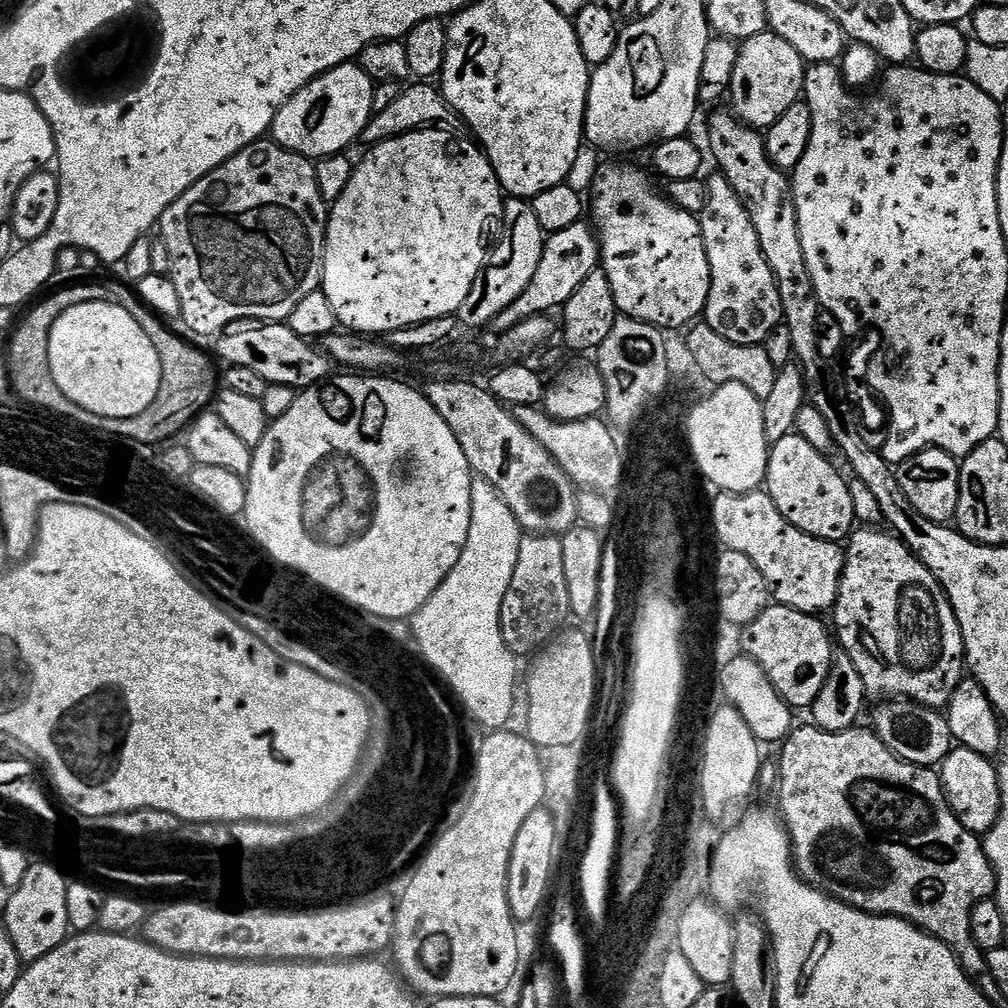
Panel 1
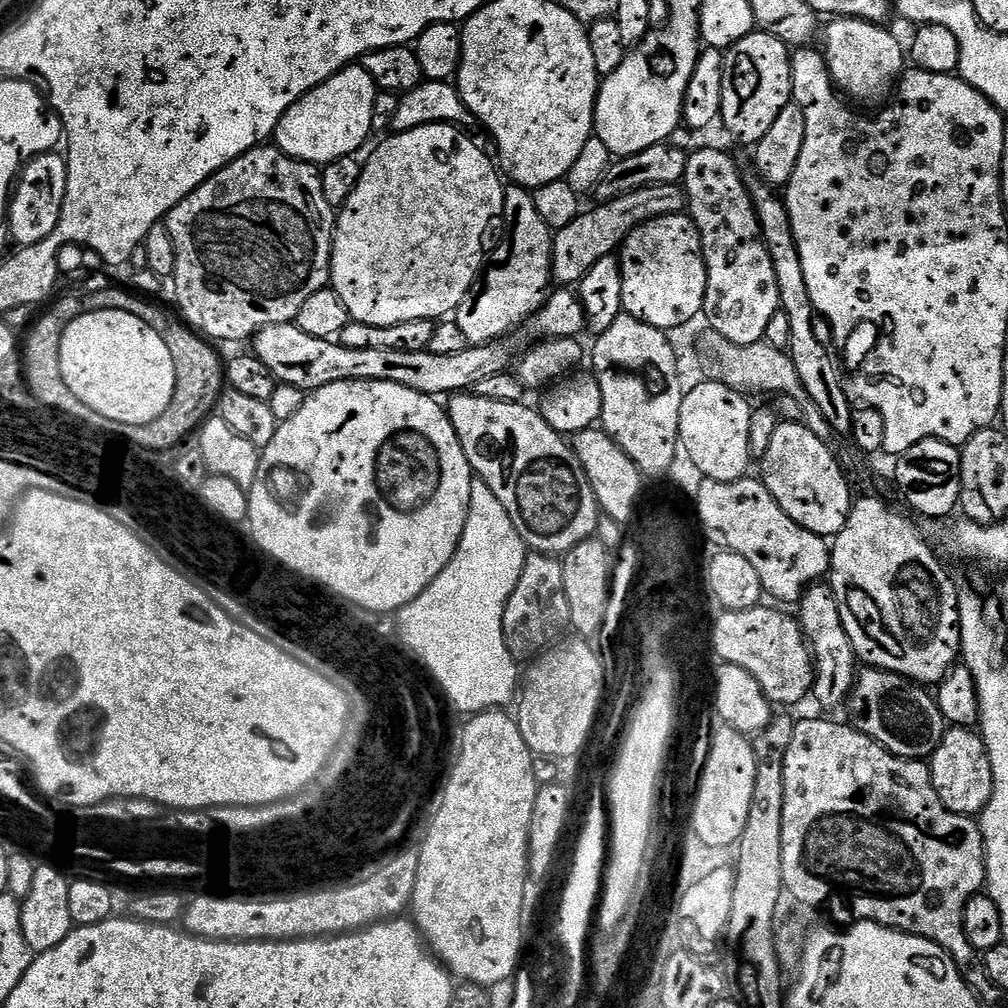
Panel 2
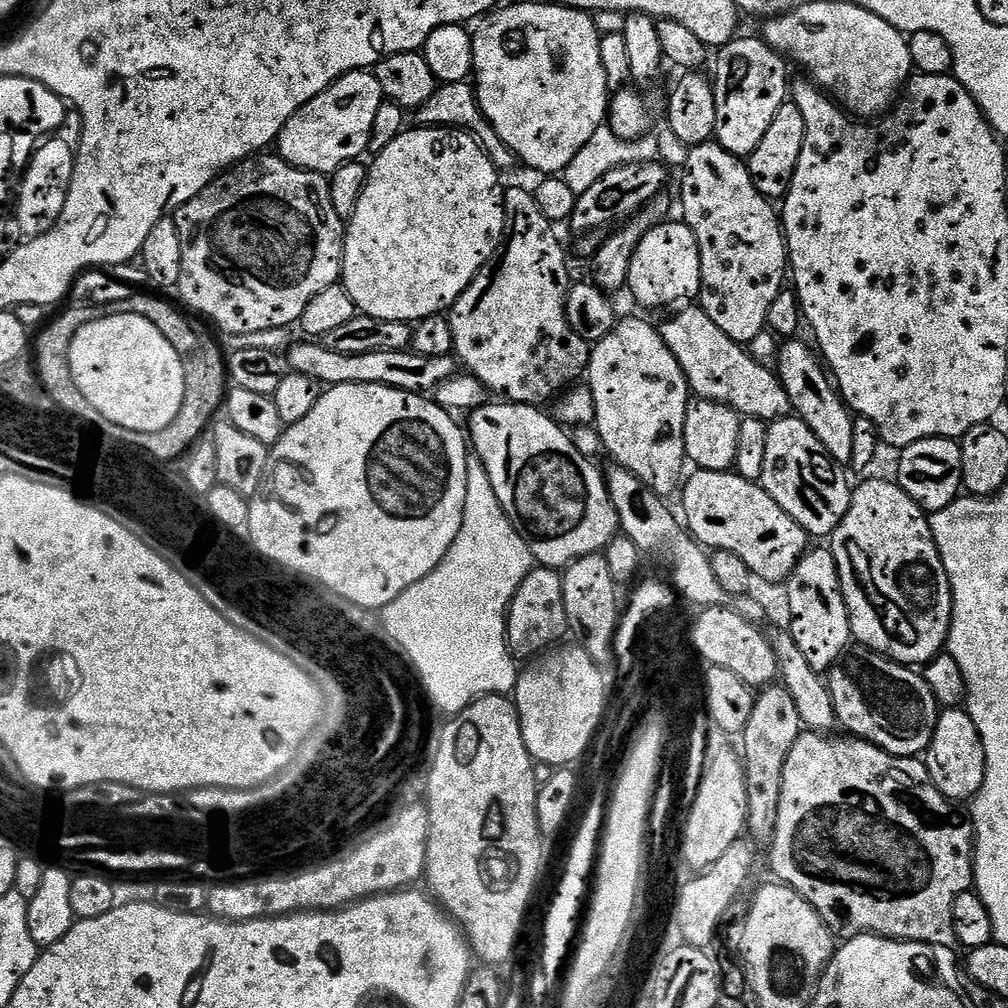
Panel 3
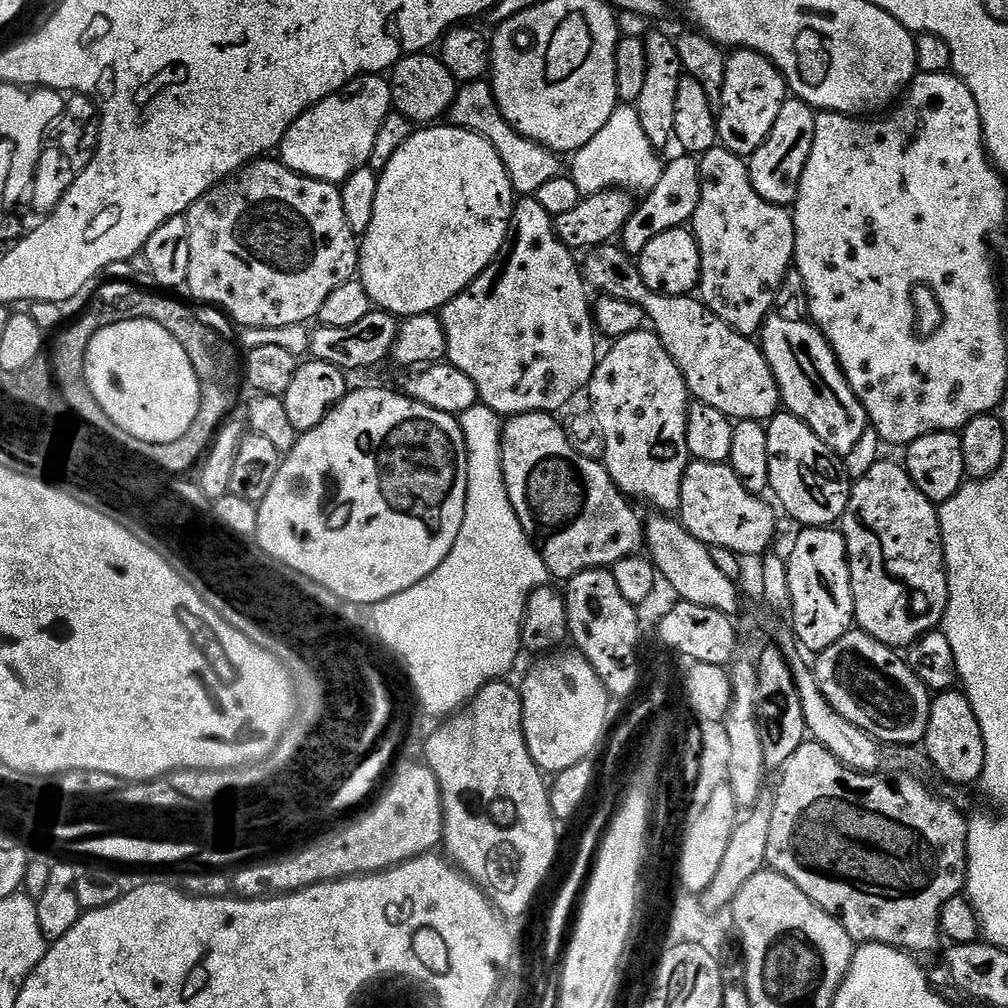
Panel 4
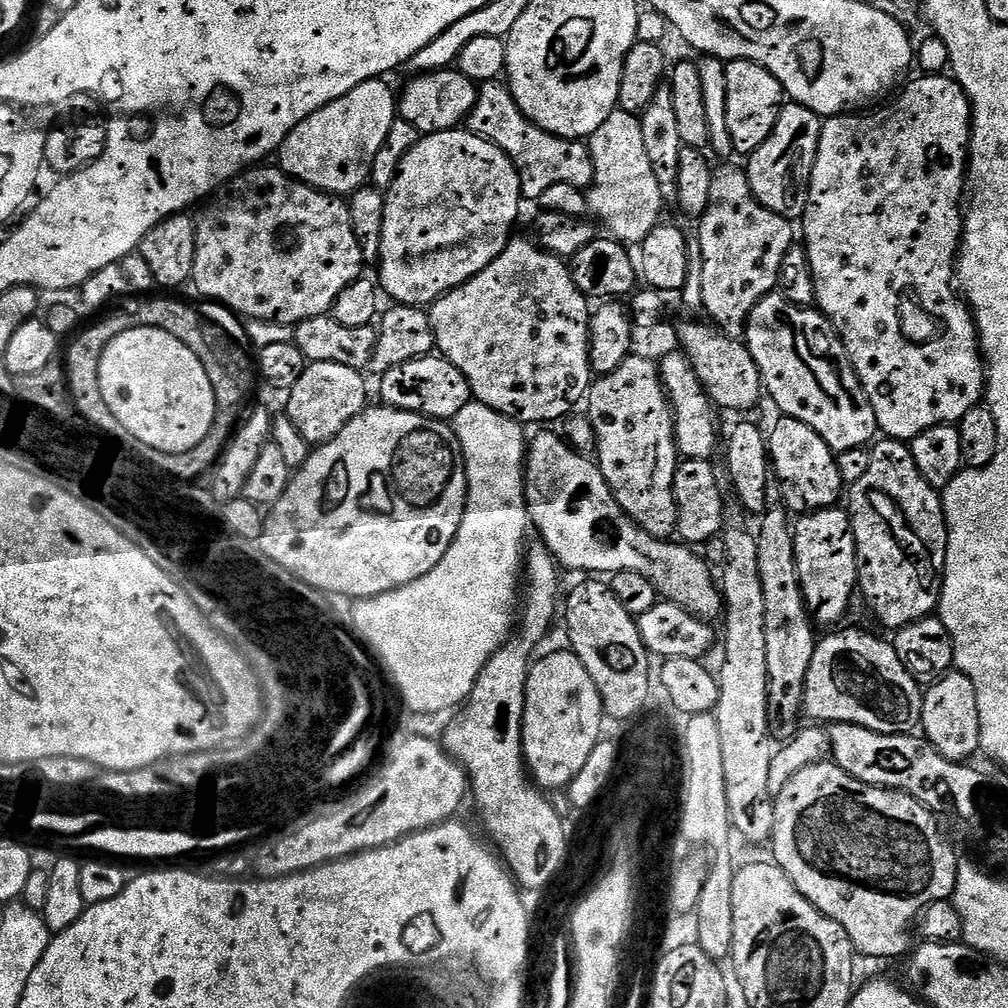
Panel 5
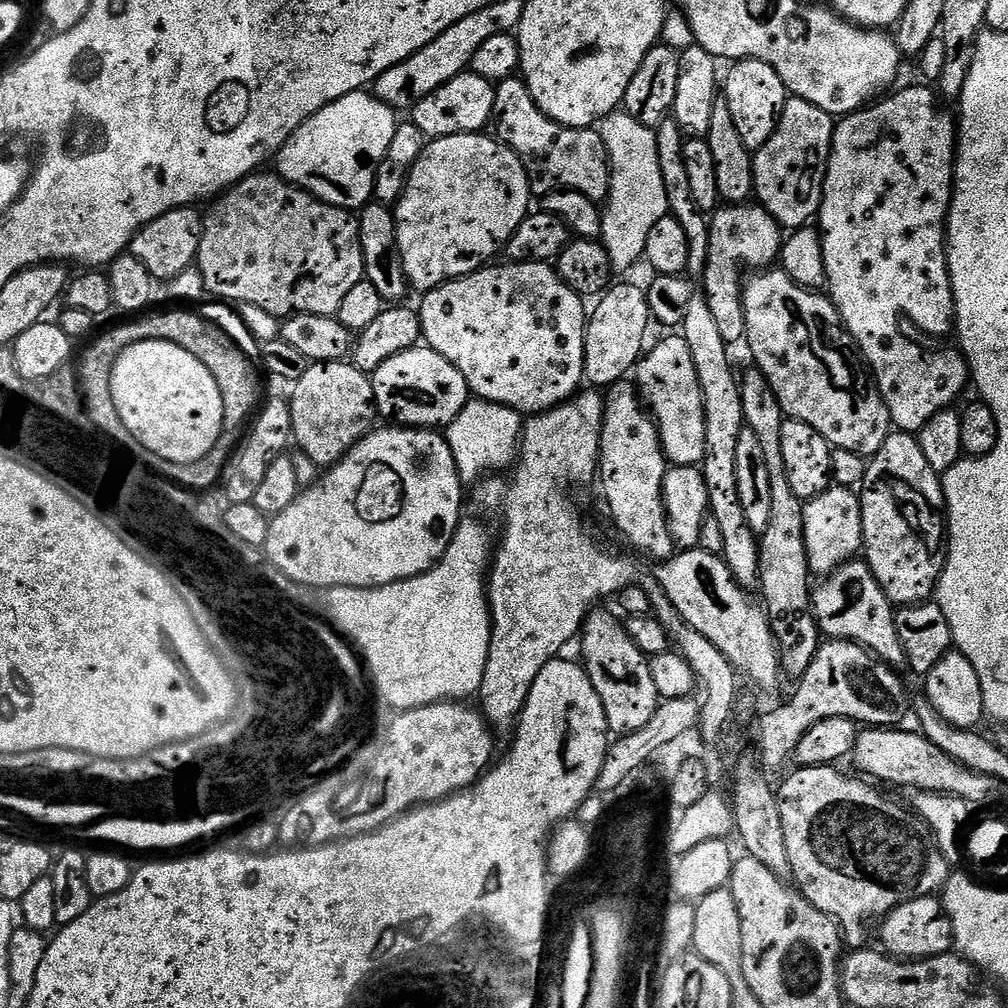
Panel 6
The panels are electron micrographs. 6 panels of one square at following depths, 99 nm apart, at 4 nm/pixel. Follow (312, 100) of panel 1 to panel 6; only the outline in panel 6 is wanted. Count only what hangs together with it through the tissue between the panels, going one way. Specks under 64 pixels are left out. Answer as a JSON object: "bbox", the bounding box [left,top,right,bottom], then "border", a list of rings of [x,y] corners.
{"bbox":[274,90,398,210],"border":[[[368,90],[351,92],[318,110],[280,148],[274,157],[275,171],[296,188],[303,188],[311,196],[317,196],[322,202],[339,208],[359,210],[373,199],[374,178],[386,150],[390,150],[390,141],[398,123],[397,109],[382,102]]]}

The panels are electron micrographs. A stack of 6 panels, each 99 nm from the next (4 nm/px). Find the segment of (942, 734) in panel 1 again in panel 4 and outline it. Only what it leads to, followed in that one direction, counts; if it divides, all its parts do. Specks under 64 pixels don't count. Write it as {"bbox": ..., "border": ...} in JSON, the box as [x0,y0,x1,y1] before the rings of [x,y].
{"bbox":[814,628,932,746],"border":[[[854,628],[819,653],[814,667],[823,696],[848,722],[887,744],[916,746],[923,741],[932,694],[895,649]]]}

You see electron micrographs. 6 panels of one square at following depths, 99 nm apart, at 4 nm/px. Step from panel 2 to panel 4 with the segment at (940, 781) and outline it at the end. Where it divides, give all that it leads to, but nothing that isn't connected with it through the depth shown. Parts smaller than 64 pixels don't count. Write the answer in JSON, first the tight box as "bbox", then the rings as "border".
{"bbox":[922,690,986,784],"border":[[[960,690],[937,692],[931,697],[929,725],[922,741],[922,751],[929,765],[936,767],[936,772],[944,780],[952,784],[972,784],[981,779],[986,766],[986,742],[982,738],[982,726],[978,726],[978,718],[970,706],[967,696]]]}

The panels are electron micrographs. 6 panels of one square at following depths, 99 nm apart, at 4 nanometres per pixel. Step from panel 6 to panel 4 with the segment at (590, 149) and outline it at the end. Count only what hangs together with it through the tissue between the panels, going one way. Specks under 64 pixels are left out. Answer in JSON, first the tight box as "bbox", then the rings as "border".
{"bbox":[446,79,562,197],"border":[[[487,79],[460,84],[446,120],[453,128],[470,130],[474,134],[486,138],[486,142],[490,142],[490,146],[494,146],[494,150],[498,150],[508,171],[512,191],[517,197],[535,197],[536,191],[546,182],[550,182],[550,178],[558,178],[562,174],[561,157],[557,153],[544,148],[522,134],[518,134],[514,130],[514,126],[510,126],[510,122],[506,122],[506,118],[492,93],[491,83]]]}

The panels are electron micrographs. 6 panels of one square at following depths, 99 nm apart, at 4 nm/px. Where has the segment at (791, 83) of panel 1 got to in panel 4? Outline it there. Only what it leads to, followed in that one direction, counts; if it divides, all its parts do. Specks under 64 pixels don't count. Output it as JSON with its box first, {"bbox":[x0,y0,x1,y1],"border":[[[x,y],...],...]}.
{"bbox":[716,48,790,158],"border":[[[749,48],[733,51],[726,59],[726,78],[718,97],[716,134],[719,143],[726,150],[741,158],[751,158],[766,142],[778,110],[782,110],[790,89],[784,83],[784,76],[768,60],[768,57],[751,52]]]}

